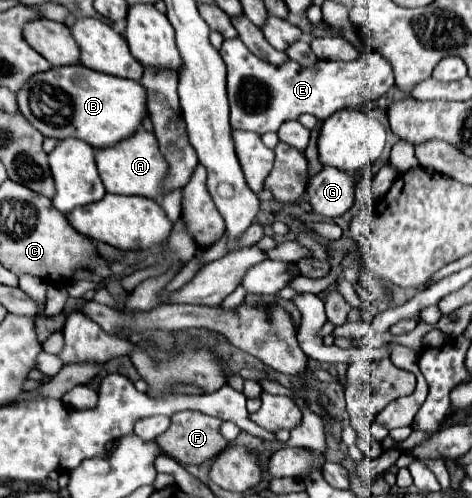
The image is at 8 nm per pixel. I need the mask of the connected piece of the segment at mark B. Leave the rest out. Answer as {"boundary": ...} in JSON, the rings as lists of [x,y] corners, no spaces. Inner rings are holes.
{"boundary":[[[81,64],[59,66],[39,72],[17,94],[21,114],[43,134],[55,140],[79,138],[93,148],[109,148],[133,136],[147,116],[145,88],[135,80],[125,80],[93,72]]]}

